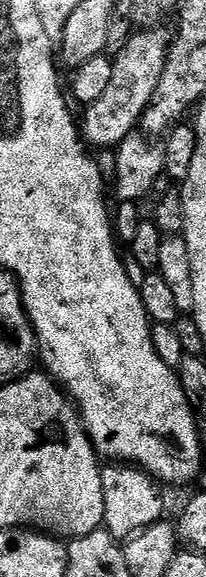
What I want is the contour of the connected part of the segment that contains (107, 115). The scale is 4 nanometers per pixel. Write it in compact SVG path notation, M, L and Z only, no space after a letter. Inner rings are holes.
M148 27L133 32L128 42L121 49L115 50L112 63L114 75L110 75L110 83L102 94L102 99L83 110L82 137L89 146L115 150L131 132L138 129L145 111L154 99L154 91L158 91L162 73L166 71L170 41L160 31L159 28Z

